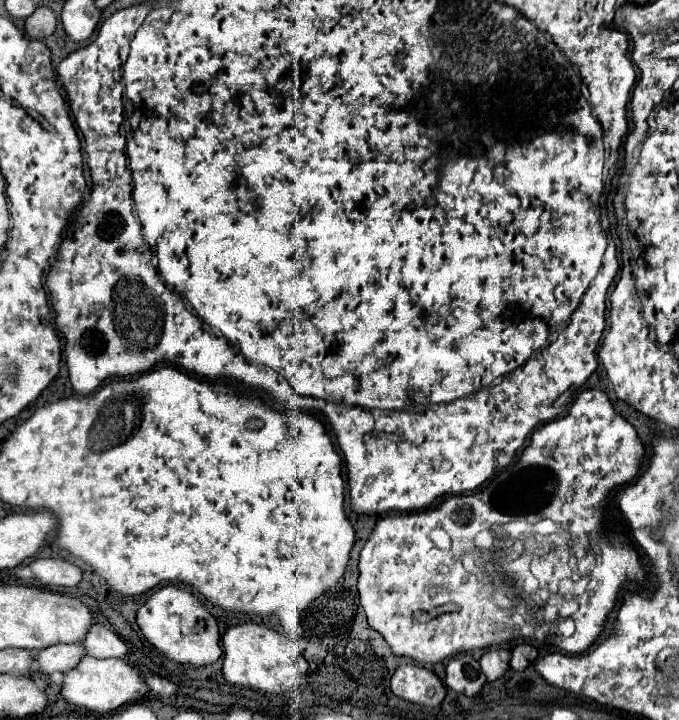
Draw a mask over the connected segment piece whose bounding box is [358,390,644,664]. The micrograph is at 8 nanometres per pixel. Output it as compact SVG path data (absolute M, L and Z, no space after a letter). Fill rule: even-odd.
M584 390L584 392L582 392L576 400L574 400L574 404L572 404L570 412L568 412L564 418L552 420L552 422L544 424L542 428L538 428L538 430L532 434L530 446L522 452L520 460L516 460L514 464L510 464L508 468L504 468L502 472L498 472L498 474L496 474L496 476L494 476L494 478L486 484L486 488L484 488L484 490L478 490L478 492L472 492L472 494L448 496L448 498L444 498L444 500L440 502L440 506L436 506L436 508L428 508L428 510L424 510L424 512L410 512L410 514L392 514L392 516L382 518L382 520L376 524L376 528L374 528L372 536L368 538L368 542L364 544L364 548L362 548L362 552L360 552L360 562L358 562L358 568L360 568L360 578L358 578L358 594L360 594L360 604L362 604L362 608L364 608L366 616L368 616L368 624L384 636L384 640L390 644L390 648L392 648L396 654L400 654L400 656L410 656L410 658L414 658L414 660L418 660L418 662L424 662L424 664L434 664L434 662L440 662L440 660L444 660L444 658L448 658L448 656L454 656L456 652L468 652L468 650L476 650L476 648L490 648L490 646L494 646L494 644L504 644L504 642L516 640L516 638L518 638L518 634L520 634L520 622L522 622L526 628L530 626L530 632L536 632L537 612L531 610L532 612L530 614L530 612L528 612L528 608L520 608L520 610L518 610L518 606L514 606L514 604L512 604L512 600L506 600L506 596L492 596L492 592L494 592L494 585L491 582L487 582L485 585L484 582L480 580L479 583L476 583L476 580L468 580L470 578L470 574L462 568L460 558L462 558L466 552L470 552L470 550L472 550L476 534L482 532L483 530L490 529L490 527L494 524L512 522L512 520L516 520L516 518L524 518L524 520L528 520L528 522L538 522L538 520L542 520L542 518L548 518L562 524L562 526L570 532L570 536L572 536L572 543L570 539L567 537L565 538L560 534L554 533L550 535L539 535L537 533L532 533L528 534L528 536L532 535L534 537L528 537L525 541L526 543L512 542L512 545L511 541L508 541L508 550L510 548L510 550L512 549L515 551L515 547L518 547L516 544L520 544L520 550L517 551L517 554L516 552L514 554L509 554L508 560L510 561L505 560L504 553L502 555L500 554L499 557L496 556L494 561L500 566L501 560L503 560L503 562L511 562L522 557L524 557L524 561L527 560L527 562L531 562L529 594L533 595L536 593L535 582L537 582L537 579L540 581L541 586L547 586L551 592L551 597L545 601L545 604L543 603L542 608L544 610L544 614L538 627L543 634L546 634L546 640L548 640L550 644L558 646L560 650L564 650L564 652L568 652L568 654L580 654L580 652L584 652L586 648L590 648L590 644L592 644L592 642L598 638L598 634L602 632L604 620L606 620L608 612L612 610L612 606L614 606L614 602L616 602L618 592L622 590L622 586L624 586L628 580L634 580L634 582L638 582L638 584L642 584L642 582L644 582L644 568L642 568L642 564L640 564L640 558L638 558L636 550L628 544L628 538L626 538L626 536L622 536L620 532L614 532L614 536L606 536L606 534L602 534L602 512L604 512L604 504L606 504L606 500L608 500L608 494L610 494L614 488L621 487L621 485L626 484L626 482L630 482L630 480L638 474L638 470L640 470L640 462L642 462L642 456L644 456L644 444L640 442L640 438L638 438L638 434L636 434L634 426L632 426L632 424L628 424L628 422L626 422L620 414L616 414L616 412L614 412L614 408L612 408L612 404L610 404L608 396L606 396L602 390ZM550 472L554 472L554 500L550 500ZM558 542L559 547L556 549L551 548L551 545L556 545ZM572 548L574 548L576 557L578 558L578 573L574 573L569 566L570 556L572 556ZM580 573L581 575L588 575L590 577L588 588L586 588L587 583L579 583L583 582L578 581L580 579ZM565 578L570 578L574 581L563 580ZM569 584L581 584L581 595L580 589L578 589L578 593L570 595L567 587ZM560 596L572 596L572 598L576 598L578 602L582 598L582 602L578 605L578 612L574 612L572 616L561 616L564 618L570 617L574 620L574 622L576 622L576 632L574 632L570 638L564 638L564 636L556 634L556 626L554 624L556 620L546 620L546 616L548 616L548 612L550 612L550 606L554 606L554 604L560 600Z

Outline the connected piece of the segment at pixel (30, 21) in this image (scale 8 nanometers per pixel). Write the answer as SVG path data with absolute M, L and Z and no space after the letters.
M36 8L32 16L26 18L26 26L24 26L26 34L36 38L36 40L44 40L48 36L52 36L52 32L56 30L56 16L50 8Z

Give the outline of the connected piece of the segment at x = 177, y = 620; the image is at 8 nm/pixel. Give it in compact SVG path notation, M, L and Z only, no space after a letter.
M168 584L158 588L138 610L136 622L146 640L174 662L206 666L222 656L220 632L214 616L194 594L190 594L180 586Z

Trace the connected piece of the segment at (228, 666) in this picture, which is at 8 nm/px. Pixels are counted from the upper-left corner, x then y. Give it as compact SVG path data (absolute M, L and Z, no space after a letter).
M258 624L232 626L222 638L222 648L224 648L222 672L230 684L278 694L297 689L304 681L308 670L308 662L294 640Z

